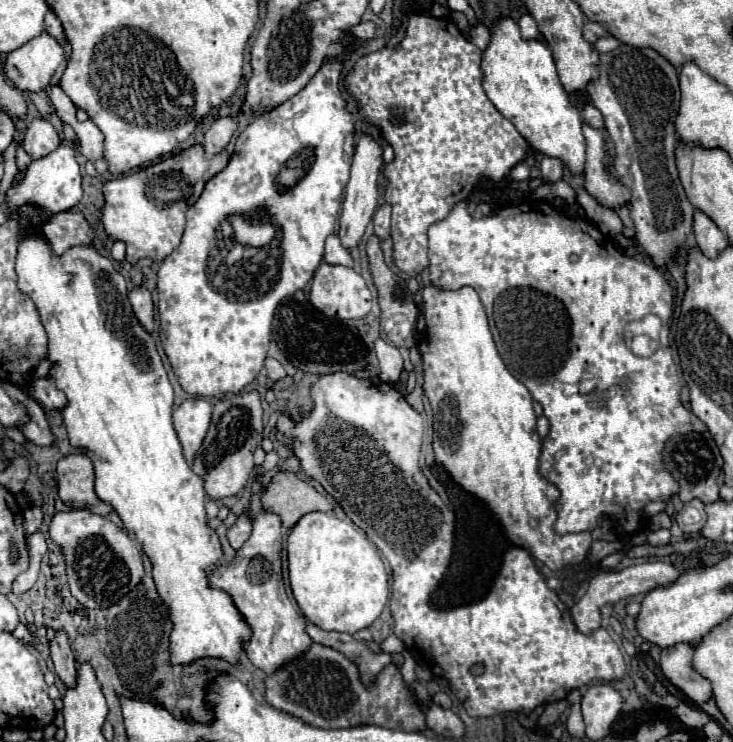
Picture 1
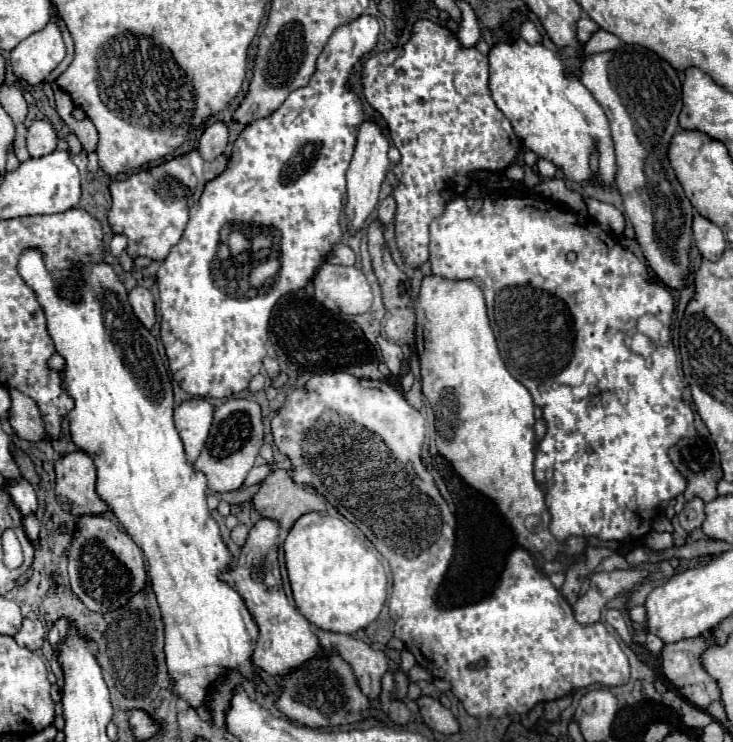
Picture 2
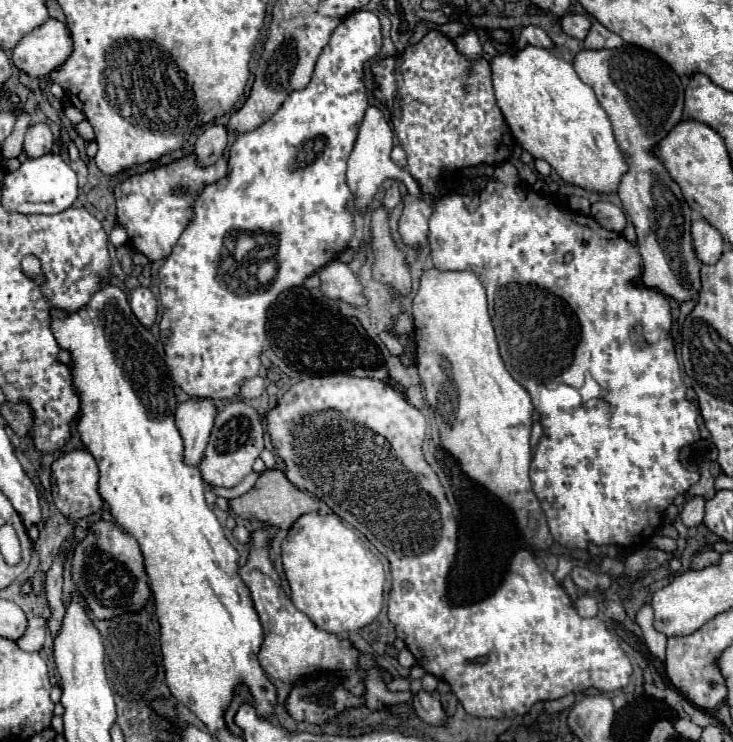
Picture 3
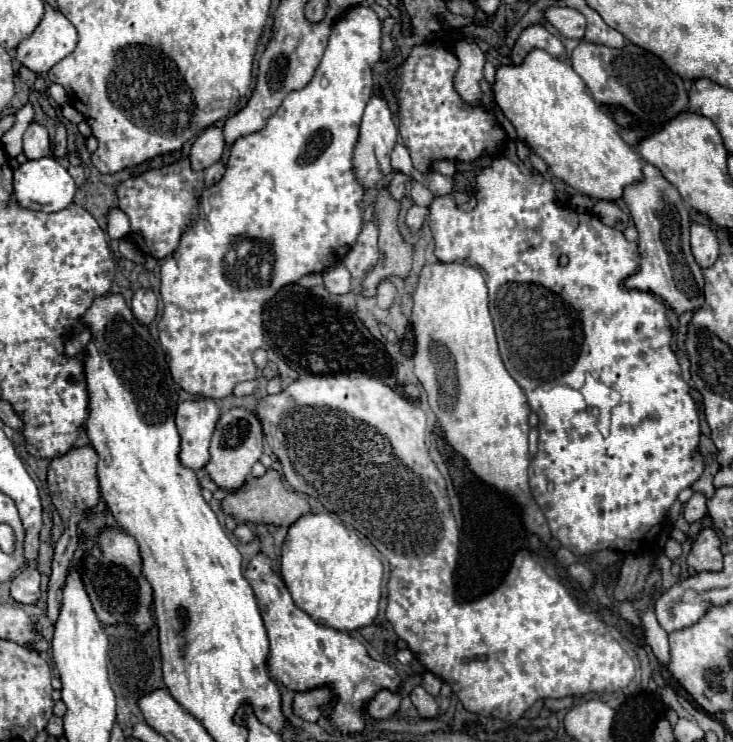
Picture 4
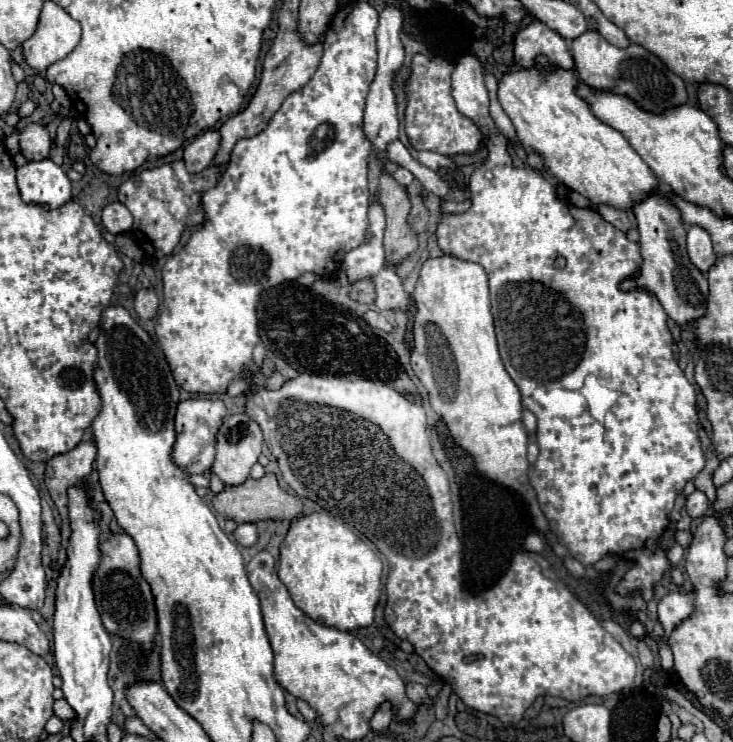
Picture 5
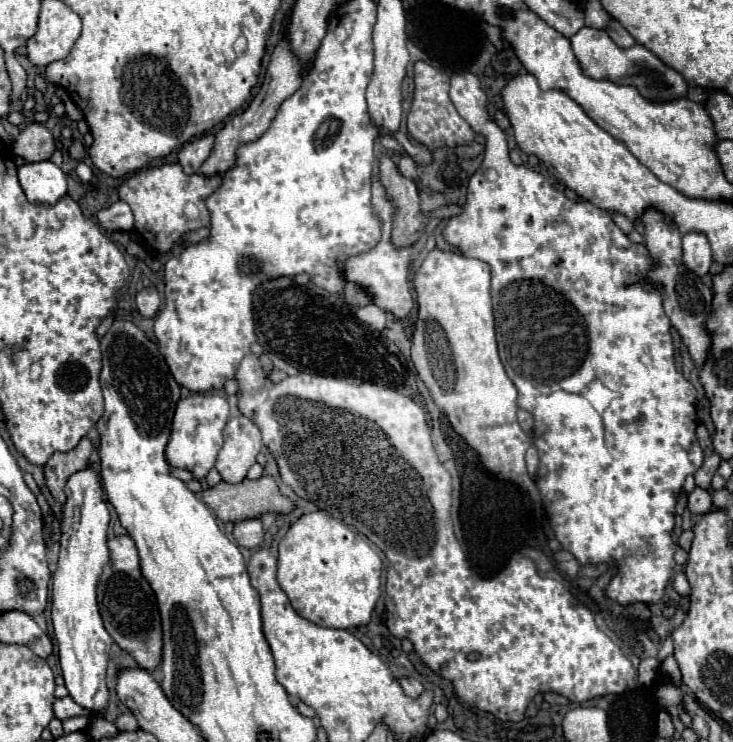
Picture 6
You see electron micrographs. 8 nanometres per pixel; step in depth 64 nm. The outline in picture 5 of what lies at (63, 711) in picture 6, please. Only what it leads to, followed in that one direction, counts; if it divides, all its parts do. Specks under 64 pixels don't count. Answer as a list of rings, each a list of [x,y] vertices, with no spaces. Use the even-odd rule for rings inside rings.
[[[56,700],[56,702],[54,702],[54,715],[62,718],[64,722],[74,718],[74,712],[72,712],[72,708],[68,706],[66,700]]]

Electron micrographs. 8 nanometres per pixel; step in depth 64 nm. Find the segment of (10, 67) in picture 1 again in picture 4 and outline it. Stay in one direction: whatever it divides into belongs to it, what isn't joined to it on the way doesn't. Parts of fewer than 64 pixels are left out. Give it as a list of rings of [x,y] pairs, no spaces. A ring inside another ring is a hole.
[[[46,4],[46,14],[38,28],[18,44],[16,60],[38,76],[44,76],[76,48],[76,42],[74,26],[64,14]]]

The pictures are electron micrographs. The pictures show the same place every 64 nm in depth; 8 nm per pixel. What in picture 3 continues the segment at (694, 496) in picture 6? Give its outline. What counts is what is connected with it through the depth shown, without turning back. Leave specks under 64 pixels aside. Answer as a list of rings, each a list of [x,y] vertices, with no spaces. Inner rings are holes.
[[[692,498],[684,504],[684,508],[680,512],[680,518],[682,518],[682,524],[686,528],[694,528],[694,526],[700,526],[703,523],[705,501],[702,498]]]

